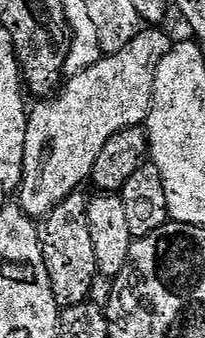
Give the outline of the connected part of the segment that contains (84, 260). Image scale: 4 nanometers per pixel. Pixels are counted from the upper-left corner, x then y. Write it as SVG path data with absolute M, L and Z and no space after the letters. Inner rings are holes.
M81 193L66 196L49 211L48 215L44 216L39 234L41 248L45 251L45 264L49 270L51 285L58 304L86 302L89 299L91 285L99 278L95 249L91 245L89 199L81 196Z

